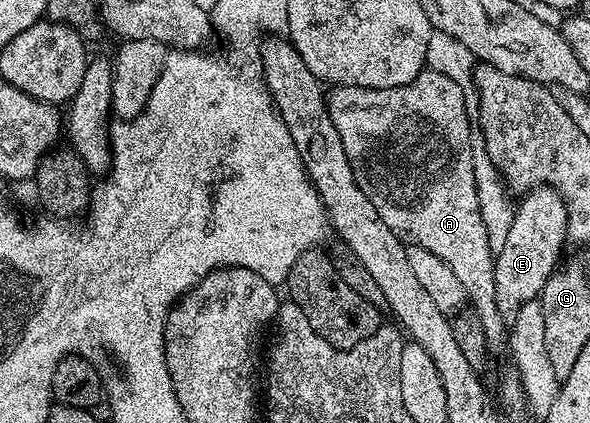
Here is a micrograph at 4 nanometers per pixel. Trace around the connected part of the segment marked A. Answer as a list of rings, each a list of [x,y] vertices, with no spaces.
[[[425,68],[420,75],[416,75],[416,79],[412,79],[412,83],[404,83],[404,87],[369,89],[368,87],[356,87],[355,85],[339,85],[333,92],[334,94],[329,94],[328,97],[330,118],[332,123],[336,123],[336,131],[340,131],[340,139],[344,143],[348,163],[352,163],[352,175],[356,175],[356,183],[360,187],[360,191],[364,191],[364,195],[368,195],[372,207],[376,207],[380,219],[384,219],[384,223],[388,223],[388,227],[392,232],[403,239],[411,237],[409,240],[413,244],[432,251],[432,255],[440,255],[440,259],[444,259],[444,263],[448,263],[448,267],[452,267],[452,275],[456,275],[456,279],[460,279],[460,287],[464,287],[469,308],[477,313],[480,319],[480,327],[484,327],[487,346],[494,347],[494,344],[501,339],[502,332],[505,329],[507,332],[508,323],[496,303],[496,275],[494,274],[496,253],[492,245],[490,249],[492,233],[491,230],[484,227],[482,202],[476,191],[476,179],[472,171],[472,151],[470,150],[472,119],[464,107],[464,91],[460,87],[460,83],[448,79],[448,75],[444,75],[440,71]]]

